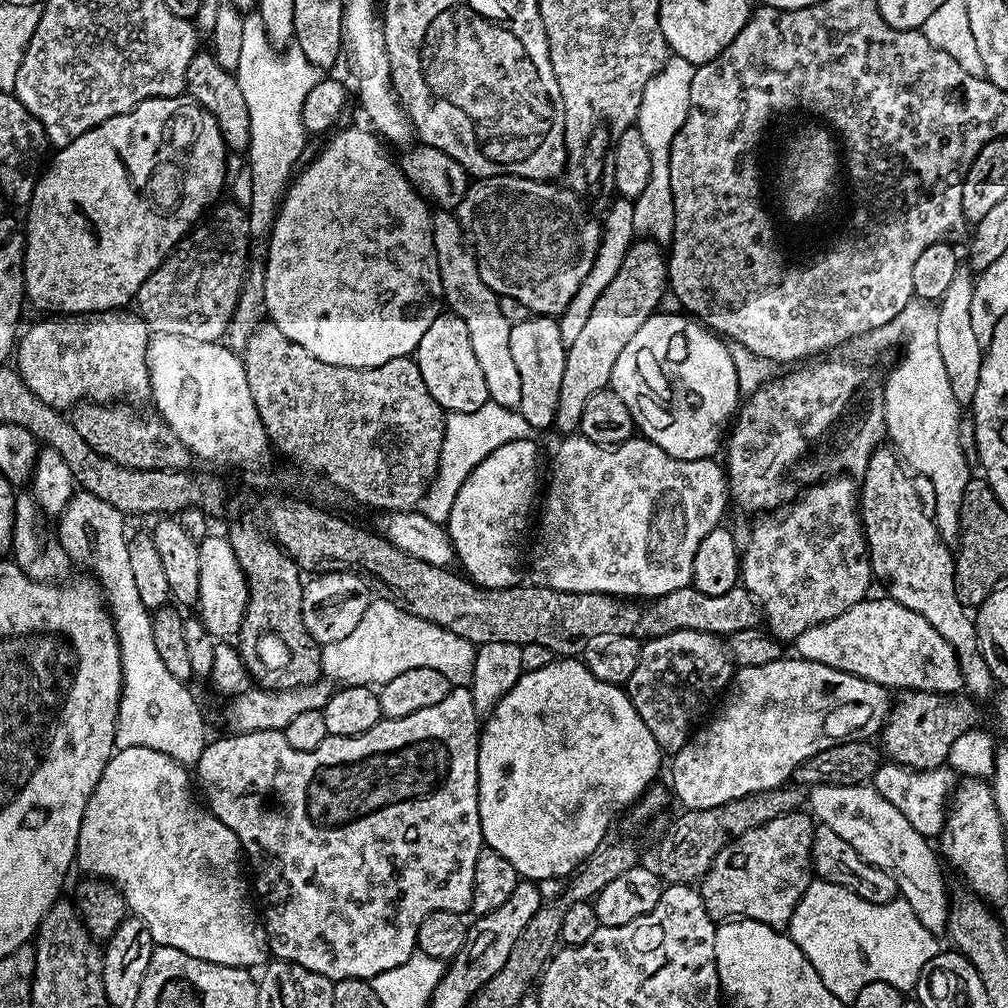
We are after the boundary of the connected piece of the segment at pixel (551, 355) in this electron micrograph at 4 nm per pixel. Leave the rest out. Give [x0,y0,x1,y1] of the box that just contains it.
[510,314,566,430]

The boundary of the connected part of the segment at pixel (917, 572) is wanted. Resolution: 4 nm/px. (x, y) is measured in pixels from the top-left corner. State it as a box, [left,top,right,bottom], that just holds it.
[859,446,994,701]

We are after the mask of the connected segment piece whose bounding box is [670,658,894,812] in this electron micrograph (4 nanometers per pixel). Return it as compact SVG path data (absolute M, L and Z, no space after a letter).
M781 658L774 662L766 662L766 666L746 666L737 667L734 675L723 693L722 701L724 705L716 712L716 717L708 725L697 727L693 731L689 740L683 744L678 751L671 757L672 760L672 780L670 779L670 792L673 797L680 799L680 808L693 812L694 810L710 810L710 806L722 806L722 802L734 802L734 798L742 798L746 794L754 794L758 790L770 790L771 788L785 787L795 777L796 767L806 758L818 754L835 744L841 744L847 740L868 740L875 737L883 728L885 720L888 719L889 712L892 711L894 703L889 689L882 684L875 684L866 678L858 678L849 672L834 670L822 662L810 662L799 658Z

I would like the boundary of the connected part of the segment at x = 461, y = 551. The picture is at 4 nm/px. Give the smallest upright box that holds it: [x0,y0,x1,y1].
[446,438,542,588]

